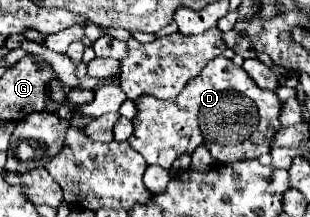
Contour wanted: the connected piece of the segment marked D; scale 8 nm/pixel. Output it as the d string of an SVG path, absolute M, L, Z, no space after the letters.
M219 56L207 62L201 74L179 92L179 98L159 100L155 96L143 96L137 100L135 132L129 144L147 164L157 164L167 170L181 154L191 154L199 144L207 146L211 156L221 164L259 158L271 150L271 138L279 130L279 114L283 108L275 92L267 92L267 108L255 108L263 100L263 94L243 68Z

